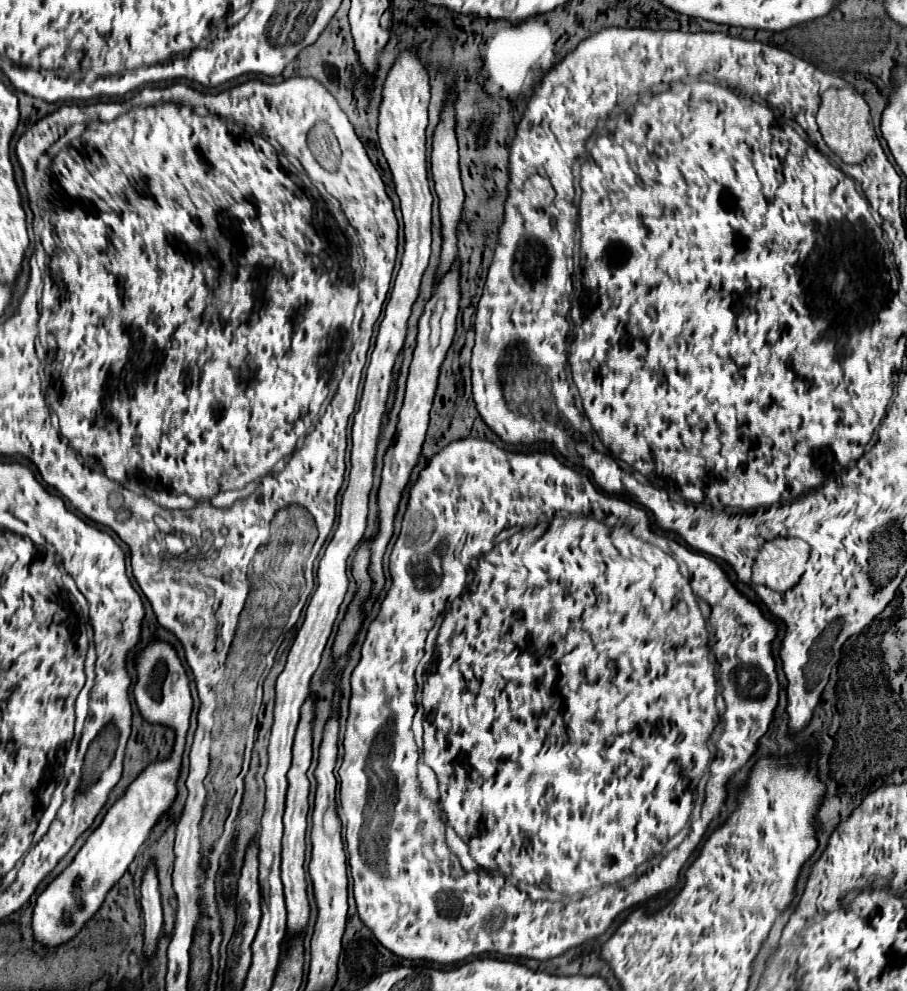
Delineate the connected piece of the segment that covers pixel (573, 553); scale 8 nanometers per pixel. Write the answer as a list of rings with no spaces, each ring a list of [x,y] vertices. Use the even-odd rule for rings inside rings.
[[[467,437],[467,439],[459,439],[459,441],[453,441],[453,443],[449,443],[449,445],[447,445],[447,447],[445,447],[445,449],[441,449],[441,451],[439,451],[439,453],[437,453],[437,455],[435,455],[435,457],[433,457],[433,459],[431,459],[431,461],[429,461],[429,465],[427,465],[427,467],[425,467],[425,469],[423,469],[423,471],[421,471],[421,475],[419,475],[419,479],[417,479],[417,483],[415,483],[415,485],[413,485],[413,487],[411,487],[411,493],[409,493],[409,507],[407,507],[407,513],[405,513],[405,517],[403,517],[403,527],[401,527],[401,533],[399,533],[399,539],[397,539],[397,541],[395,541],[395,545],[393,545],[393,551],[391,551],[391,563],[389,563],[389,571],[391,571],[391,589],[389,589],[389,593],[387,593],[387,597],[385,597],[385,599],[383,599],[383,603],[381,603],[381,611],[379,611],[379,615],[377,615],[377,619],[375,619],[375,621],[373,621],[373,623],[371,623],[371,625],[369,625],[369,631],[367,631],[367,637],[365,637],[365,641],[363,641],[363,647],[361,647],[361,661],[359,661],[359,665],[357,665],[357,667],[355,667],[355,671],[353,671],[353,675],[351,675],[351,703],[349,703],[349,717],[347,717],[347,731],[345,731],[345,739],[343,739],[343,747],[345,747],[345,757],[343,757],[343,765],[341,765],[341,767],[339,767],[339,777],[341,777],[341,813],[343,813],[343,821],[345,821],[345,829],[347,829],[347,835],[345,835],[345,839],[347,839],[347,857],[349,857],[349,867],[351,867],[351,877],[353,877],[353,895],[355,895],[355,903],[357,903],[357,913],[359,913],[359,917],[361,917],[361,921],[363,921],[363,923],[365,923],[365,925],[367,925],[367,927],[369,927],[369,929],[371,929],[371,931],[373,931],[373,935],[375,935],[375,937],[377,937],[377,939],[379,939],[379,943],[381,943],[381,945],[383,945],[383,947],[387,947],[387,949],[389,949],[389,951],[391,951],[391,953],[395,953],[395,955],[399,955],[399,957],[409,957],[409,959],[427,959],[427,961],[435,961],[435,963],[443,963],[443,965],[447,965],[447,963],[459,963],[459,961],[465,961],[465,959],[467,959],[467,957],[479,957],[479,955],[483,955],[483,953],[501,953],[501,955],[513,955],[513,957],[531,957],[531,959],[539,959],[539,961],[543,961],[543,959],[551,959],[551,957],[557,957],[557,955],[561,955],[561,953],[565,953],[565,951],[567,951],[567,949],[569,949],[569,947],[575,947],[575,945],[581,945],[581,943],[583,943],[583,941],[587,941],[587,939],[593,939],[593,937],[597,937],[597,935],[601,935],[601,933],[603,933],[603,931],[605,931],[605,929],[607,929],[607,927],[609,927],[609,925],[611,925],[611,923],[613,923],[613,919],[615,919],[615,917],[617,917],[617,915],[619,915],[619,913],[621,913],[621,911],[625,911],[625,909],[629,909],[629,907],[633,907],[633,905],[639,905],[639,903],[645,903],[645,899],[649,899],[649,897],[655,897],[655,895],[659,895],[659,893],[665,893],[665,891],[669,891],[669,889],[673,889],[673,887],[675,887],[675,885],[677,885],[677,877],[679,877],[679,871],[681,871],[681,867],[683,867],[683,865],[685,865],[685,861],[687,861],[687,859],[689,859],[689,855],[691,855],[691,853],[693,853],[693,849],[695,849],[695,847],[697,847],[697,845],[699,845],[699,841],[701,841],[701,837],[703,837],[703,833],[705,833],[705,829],[707,829],[707,825],[709,825],[709,823],[711,823],[711,819],[713,819],[713,817],[715,817],[715,815],[719,815],[719,813],[721,813],[721,805],[723,805],[723,801],[725,801],[725,783],[727,783],[727,779],[729,779],[729,777],[731,777],[731,775],[733,775],[733,773],[735,773],[735,771],[739,771],[739,769],[741,769],[741,767],[743,767],[743,765],[745,765],[745,763],[747,763],[747,759],[749,759],[749,757],[751,757],[751,755],[753,755],[753,751],[755,751],[755,747],[757,747],[757,741],[759,741],[759,739],[761,739],[761,737],[763,737],[763,735],[765,735],[765,731],[767,731],[767,727],[769,727],[769,723],[771,723],[771,717],[773,717],[773,711],[775,711],[775,707],[777,707],[777,695],[779,695],[779,683],[777,683],[777,673],[775,673],[775,659],[773,659],[773,655],[771,655],[771,641],[773,641],[773,639],[775,639],[775,631],[777,631],[777,627],[775,627],[775,623],[773,623],[773,621],[769,621],[769,619],[765,619],[765,617],[763,617],[763,613],[761,613],[761,609],[759,609],[759,607],[757,607],[757,605],[755,605],[755,603],[751,603],[751,601],[749,601],[749,599],[747,599],[747,597],[743,597],[743,595],[741,595],[741,593],[739,593],[739,591],[737,591],[737,589],[735,589],[735,585],[733,585],[733,583],[731,583],[731,581],[729,581],[729,579],[727,579],[727,575],[725,575],[725,573],[723,573],[723,571],[721,571],[721,567],[719,567],[719,565],[718,565],[718,564],[717,564],[717,563],[716,563],[716,562],[715,562],[715,561],[714,561],[714,560],[713,560],[713,561],[712,561],[712,560],[710,560],[710,559],[711,559],[711,558],[709,558],[709,557],[708,557],[708,556],[707,556],[707,555],[704,555],[704,554],[701,554],[701,553],[697,553],[697,551],[691,551],[691,549],[685,549],[685,547],[683,547],[683,545],[679,545],[679,543],[673,543],[673,541],[669,541],[669,539],[665,539],[665,537],[657,537],[657,535],[655,535],[655,533],[653,533],[653,531],[651,531],[651,529],[649,529],[649,519],[647,519],[647,513],[645,513],[645,511],[643,511],[643,509],[641,509],[641,507],[637,507],[637,505],[629,505],[629,503],[625,503],[625,501],[621,501],[621,499],[615,499],[615,497],[607,497],[607,495],[603,495],[603,493],[601,493],[601,491],[599,491],[599,489],[597,489],[597,487],[593,487],[593,483],[591,483],[591,481],[589,481],[589,479],[587,479],[587,477],[585,477],[585,475],[579,475],[579,473],[575,473],[575,471],[573,471],[573,469],[569,469],[569,467],[567,467],[567,465],[563,465],[563,463],[561,463],[561,461],[559,461],[559,459],[557,459],[557,457],[555,457],[555,455],[553,455],[553,453],[529,453],[529,455],[525,455],[525,453],[507,453],[507,451],[503,451],[503,449],[499,449],[499,447],[497,447],[497,445],[495,445],[495,443],[491,443],[491,441],[485,441],[485,439],[471,439],[471,437]],[[597,509],[601,509],[601,511],[603,511],[603,513],[605,513],[605,515],[615,515],[615,517],[617,517],[617,519],[619,519],[619,521],[621,521],[621,523],[623,523],[623,527],[605,527],[605,525],[603,525],[603,521],[595,521],[595,519],[591,519],[591,517],[589,517],[589,515],[591,515],[591,513],[595,513],[595,511],[597,511]],[[501,531],[509,531],[509,533],[505,533],[505,535],[507,535],[507,537],[505,537],[505,539],[501,539],[501,537],[499,537],[499,533],[501,533]],[[435,553],[439,553],[439,559],[441,559],[441,579],[439,579],[439,581],[437,581],[437,583],[435,583]],[[463,569],[471,569],[471,571],[467,571],[467,577],[463,577],[463,575],[461,575],[461,571],[463,571]],[[679,571],[681,571],[681,573],[687,573],[687,575],[689,575],[689,579],[691,579],[691,581],[695,581],[695,587],[699,587],[699,589],[705,589],[705,591],[701,591],[701,593],[699,593],[699,597],[701,597],[701,599],[703,599],[703,601],[707,601],[707,605],[709,605],[709,609],[711,609],[711,615],[709,615],[709,619],[707,619],[707,623],[709,623],[709,627],[711,627],[711,629],[713,629],[713,631],[711,631],[711,637],[709,637],[709,633],[707,633],[707,629],[705,629],[705,617],[703,617],[703,615],[701,615],[701,609],[699,609],[699,605],[697,605],[697,601],[695,601],[695,595],[693,595],[693,591],[691,591],[691,587],[689,587],[689,581],[687,581],[687,579],[685,579],[685,577],[683,577],[683,575],[681,575],[681,573],[679,573]],[[451,582],[453,582],[453,583],[452,583],[452,584],[453,584],[453,585],[452,585],[452,587],[458,587],[458,585],[459,585],[459,589],[461,589],[461,587],[463,587],[463,585],[465,585],[465,589],[461,589],[461,597],[457,597],[457,601],[453,601],[453,603],[451,603],[451,609],[449,609],[449,613],[447,613],[447,615],[445,615],[445,619],[443,619],[443,615],[441,615],[441,613],[443,613],[443,611],[445,611],[445,607],[447,607],[447,599],[451,599],[451,591],[449,591],[449,589],[447,589],[447,585],[449,585],[449,583],[450,583],[450,584],[451,584]],[[707,637],[709,637],[709,639],[711,639],[711,653],[719,653],[719,655],[717,655],[717,673],[715,673],[715,661],[713,661],[713,659],[709,659],[709,641],[707,641]],[[423,655],[425,655],[425,656],[428,656],[428,655],[433,655],[433,663],[431,663],[431,667],[429,667],[429,669],[427,669],[427,671],[425,671],[425,709],[424,709],[424,707],[423,707],[423,705],[422,705],[422,691],[423,691],[423,689],[422,689],[422,686],[423,686],[423,684],[424,684],[424,680],[423,680],[423,675],[424,675],[424,671],[419,671],[419,670],[418,670],[418,666],[417,666],[417,663],[419,663],[419,661],[421,661],[421,657],[423,657]],[[717,691],[719,691],[719,693],[721,693],[721,695],[723,695],[723,701],[725,701],[725,713],[723,713],[723,721],[725,721],[725,727],[723,727],[723,733],[721,733],[721,737],[719,737],[719,739],[717,739],[717,743],[715,743],[715,753],[713,753],[713,765],[709,765],[709,761],[711,761],[711,749],[709,749],[709,739],[711,739],[711,735],[713,735],[713,729],[715,729],[715,725],[717,725],[717,719],[719,719],[719,713],[717,713],[717,709],[715,709],[715,695],[717,695]],[[379,757],[391,757],[391,767],[379,767]],[[707,767],[709,767],[709,773],[711,773],[711,779],[709,779],[709,783],[707,783],[707,788],[706,788],[706,793],[705,793],[705,796],[704,796],[704,801],[703,801],[703,805],[702,805],[702,807],[701,807],[701,817],[699,817],[699,818],[698,818],[698,819],[697,819],[697,820],[692,820],[692,821],[691,821],[691,823],[690,823],[690,827],[689,827],[689,833],[687,833],[687,835],[685,835],[685,839],[683,839],[683,841],[681,841],[681,843],[679,843],[679,845],[677,845],[677,847],[675,847],[675,849],[673,849],[673,851],[669,851],[669,853],[667,853],[667,855],[661,855],[661,857],[659,857],[659,859],[655,859],[655,857],[657,857],[657,855],[659,855],[659,853],[661,853],[661,849],[663,849],[663,843],[667,843],[667,841],[669,841],[669,839],[671,839],[671,837],[673,837],[673,835],[675,835],[675,833],[679,833],[679,831],[681,831],[681,829],[683,829],[683,827],[685,827],[685,823],[687,823],[687,821],[689,821],[689,817],[691,817],[691,809],[693,809],[693,803],[695,803],[695,797],[697,797],[697,795],[695,795],[695,785],[697,785],[697,781],[699,781],[699,779],[701,779],[701,777],[703,777],[703,775],[705,775],[705,773],[707,773]],[[421,787],[423,787],[423,793],[425,793],[425,795],[427,795],[427,797],[431,797],[431,799],[433,799],[433,801],[439,801],[439,791],[441,791],[441,803],[439,803],[439,807],[441,807],[441,809],[445,809],[445,813],[447,813],[447,821],[449,821],[449,825],[451,825],[451,827],[449,827],[449,825],[447,825],[447,845],[449,845],[449,849],[451,849],[451,851],[453,851],[453,853],[455,853],[455,855],[457,855],[457,857],[459,857],[459,861],[461,861],[461,863],[459,863],[459,861],[441,861],[441,863],[431,863],[431,861],[427,861],[427,859],[425,859],[425,857],[423,857],[423,853],[421,853],[421,845],[423,845],[423,843],[421,843],[421,841],[423,841],[423,839],[421,839],[421,837],[419,837],[419,831],[417,831],[417,825],[419,825],[419,823],[417,823],[417,813],[415,813],[415,807],[417,807],[417,805],[419,805],[419,801],[421,801],[421,797],[423,797],[423,793],[421,793]],[[363,835],[365,835],[365,837],[383,837],[383,839],[381,839],[381,841],[379,841],[379,845],[373,845],[373,841],[363,841]],[[653,859],[655,859],[655,861],[657,861],[657,863],[653,863],[653,865],[649,865],[649,867],[647,867],[647,869],[645,869],[645,873],[643,873],[643,875],[639,875],[639,877],[637,877],[637,879],[635,879],[635,881],[631,881],[631,883],[629,883],[629,879],[627,879],[627,881],[625,881],[625,885],[611,885],[611,883],[619,883],[619,881],[623,881],[623,879],[625,879],[625,877],[631,877],[631,875],[633,875],[633,871],[635,871],[635,869],[637,869],[637,867],[639,867],[639,865],[641,865],[641,863],[647,863],[647,861],[653,861]],[[493,865],[495,865],[495,867],[499,867],[499,865],[501,865],[501,867],[509,867],[509,871],[519,871],[519,873],[515,873],[515,875],[513,875],[513,873],[507,873],[507,875],[505,875],[505,877],[515,877],[515,879],[517,879],[517,881],[523,881],[523,883],[533,883],[533,885],[539,885],[539,887],[549,887],[549,889],[553,889],[553,891],[557,891],[557,893],[559,893],[559,895],[561,895],[561,897],[571,897],[571,899],[575,899],[575,897],[583,897],[583,893],[585,893],[585,891],[587,891],[587,889],[589,889],[589,887],[599,887],[599,885],[605,885],[605,889],[601,889],[601,891],[597,891],[597,893],[593,893],[593,895],[591,895],[591,897],[583,897],[583,899],[581,899],[581,901],[571,901],[571,903],[569,903],[569,905],[561,905],[561,901],[539,901],[539,903],[535,903],[535,901],[531,901],[531,899],[529,899],[529,897],[527,897],[527,895],[525,895],[525,901],[523,901],[523,903],[521,903],[521,905],[513,905],[513,901],[509,901],[509,895],[503,895],[503,889],[513,889],[513,891],[515,891],[515,893],[519,893],[519,891],[517,891],[517,889],[515,889],[515,887],[509,887],[509,885],[507,885],[507,881],[505,881],[505,879],[503,879],[503,877],[493,877],[493,875],[491,875],[491,873],[489,873],[489,871],[491,871],[491,867],[493,867]]]

